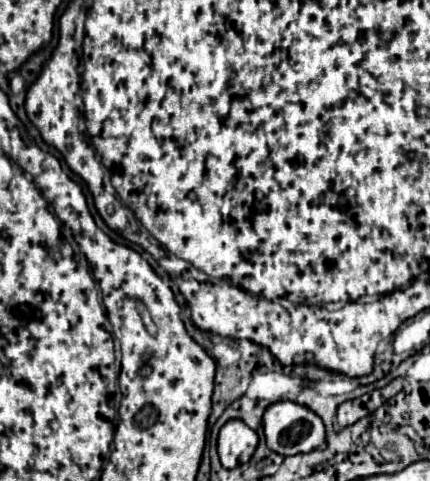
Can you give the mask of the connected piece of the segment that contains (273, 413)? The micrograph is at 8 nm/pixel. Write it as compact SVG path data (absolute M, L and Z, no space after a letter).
M290 400L274 402L264 412L264 434L266 444L270 450L282 454L282 456L294 456L294 454L306 454L322 446L324 442L324 422L318 414L314 414L310 408L300 406Z

